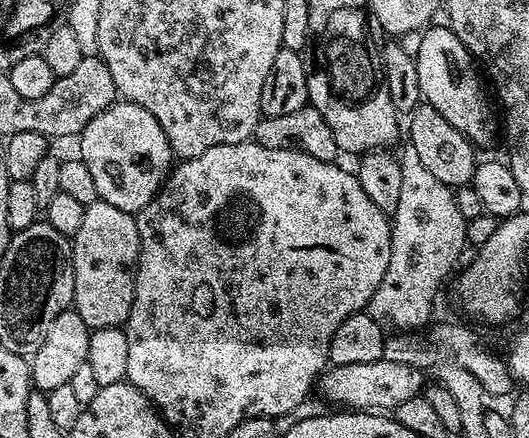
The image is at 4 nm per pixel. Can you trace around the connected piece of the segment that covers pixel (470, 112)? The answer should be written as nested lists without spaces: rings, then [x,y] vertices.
[[[427,28],[421,34],[423,37],[418,45],[418,53],[416,49],[416,75],[420,79],[420,91],[425,104],[436,107],[436,111],[440,111],[440,115],[444,115],[452,127],[456,127],[475,146],[482,147],[494,137],[494,113],[486,98],[487,86],[483,74],[464,43],[460,43],[450,28],[434,28]]]

